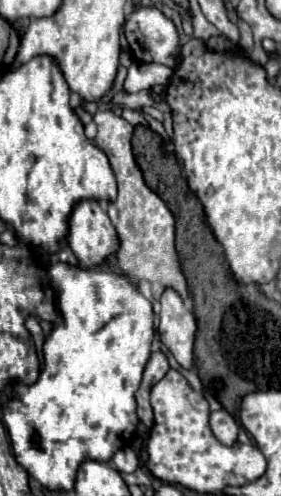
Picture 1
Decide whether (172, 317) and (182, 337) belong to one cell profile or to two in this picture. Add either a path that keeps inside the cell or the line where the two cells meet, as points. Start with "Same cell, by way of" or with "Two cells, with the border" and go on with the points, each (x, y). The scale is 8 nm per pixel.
Same cell, by way of (176, 327)

